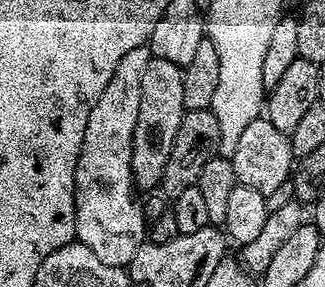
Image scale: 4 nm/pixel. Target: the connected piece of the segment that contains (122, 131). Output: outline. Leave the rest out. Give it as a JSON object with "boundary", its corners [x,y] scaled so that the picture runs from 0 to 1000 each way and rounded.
{"boundary":[[[458,164],[394,174],[382,202],[369,202],[369,230],[357,230],[357,258],[345,258],[345,286],[320,300],[320,328],[283,369],[283,397],[271,397],[271,439],[258,453],[258,495],[246,509],[246,551],[234,564],[228,610],[228,805],[237,847],[271,857],[320,927],[388,934],[406,913],[418,871],[455,836],[455,770],[437,739],[428,686],[412,686],[418,645],[412,610],[400,603],[406,578],[406,481],[418,467],[418,408],[431,397],[431,286],[443,272],[443,240],[455,230],[465,192]]]}

